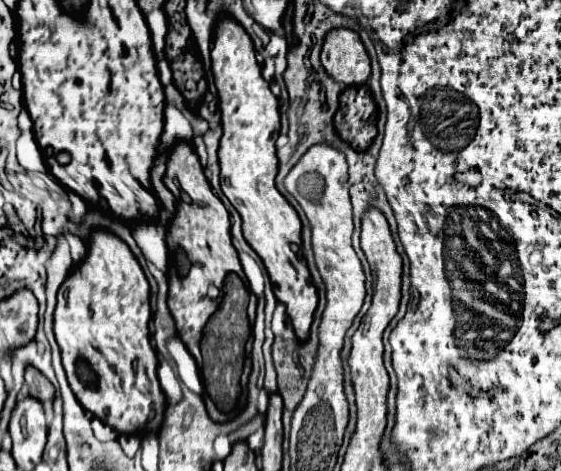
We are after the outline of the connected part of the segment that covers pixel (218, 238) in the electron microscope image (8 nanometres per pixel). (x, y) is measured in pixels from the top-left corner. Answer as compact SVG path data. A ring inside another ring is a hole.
M181 142L169 154L165 186L177 198L177 214L169 226L167 244L171 250L175 250L175 248L183 250L191 262L191 268L185 274L185 278L169 278L167 306L175 320L175 328L177 328L181 342L187 346L187 350L195 358L197 366L201 366L199 340L201 340L201 334L203 334L203 328L205 328L209 316L213 314L213 302L207 296L207 288L209 288L209 284L215 284L219 288L219 284L223 284L223 278L229 272L243 276L243 268L241 268L237 250L231 244L229 212L223 206L223 202L213 194L193 146Z

